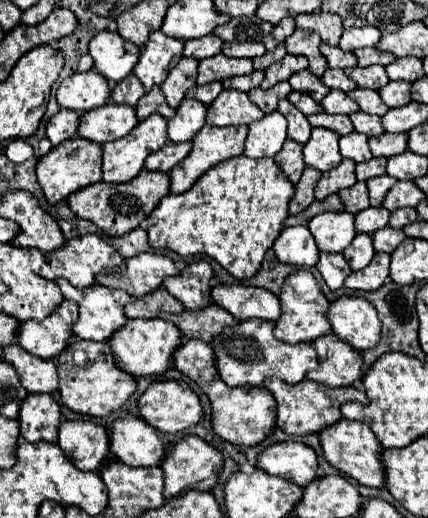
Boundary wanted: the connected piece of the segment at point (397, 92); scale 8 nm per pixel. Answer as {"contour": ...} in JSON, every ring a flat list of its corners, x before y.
{"contour":[[389,81,379,89,381,99,387,107,403,107,411,101,411,83,409,81]]}

